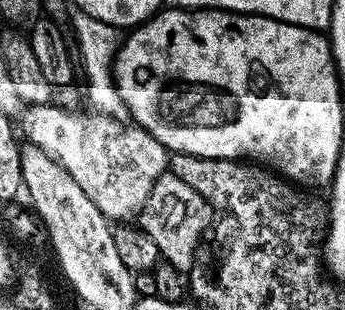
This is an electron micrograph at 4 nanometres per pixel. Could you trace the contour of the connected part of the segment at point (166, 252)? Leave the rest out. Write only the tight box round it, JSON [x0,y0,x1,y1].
[140,173,212,272]

